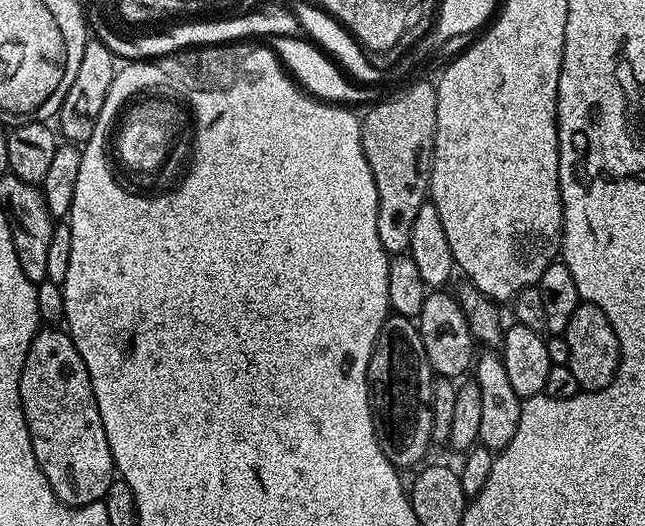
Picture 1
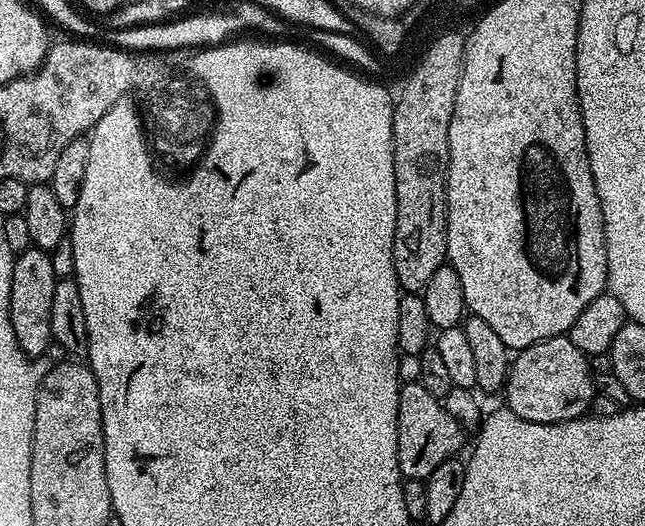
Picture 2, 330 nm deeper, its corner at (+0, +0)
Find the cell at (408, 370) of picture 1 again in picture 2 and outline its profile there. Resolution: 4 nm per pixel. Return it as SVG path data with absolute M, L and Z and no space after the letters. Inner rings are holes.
M408 382L401 383L400 386L400 397L398 398L398 466L400 467L400 475L404 480L423 480L427 481L430 474L434 474L434 470L438 470L438 466L442 466L442 462L453 459L457 455L456 452L460 448L460 443L464 440L466 435L465 429L462 425L457 422L454 418L450 418L450 414L444 408L443 403L434 394L430 394L430 390L426 390L419 382Z

